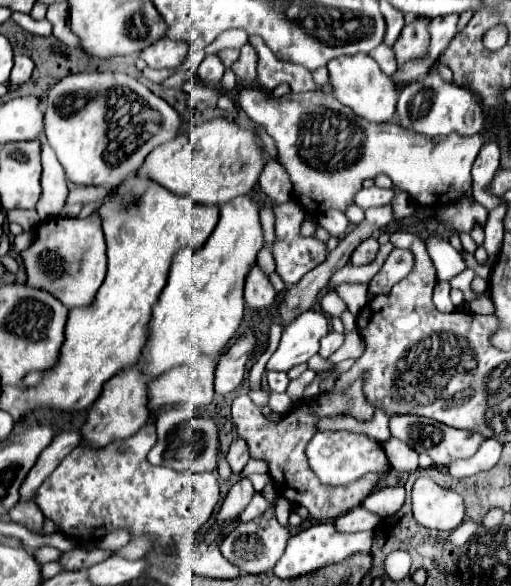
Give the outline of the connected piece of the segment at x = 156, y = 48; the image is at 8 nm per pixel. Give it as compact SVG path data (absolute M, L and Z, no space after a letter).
M163 38L151 44L149 48L145 48L139 56L145 60L149 68L161 70L161 68L177 68L179 64L183 64L187 52L189 52L189 44Z

